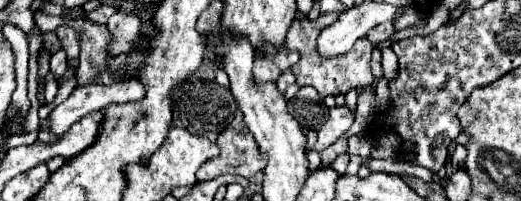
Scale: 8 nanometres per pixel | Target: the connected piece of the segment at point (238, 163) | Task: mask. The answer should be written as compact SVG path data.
M240 110L234 114L230 126L218 136L216 144L220 146L220 154L202 164L200 170L196 172L196 178L200 182L214 180L222 174L252 178L266 166L266 158L262 158L254 142L254 136L250 134L242 120Z

